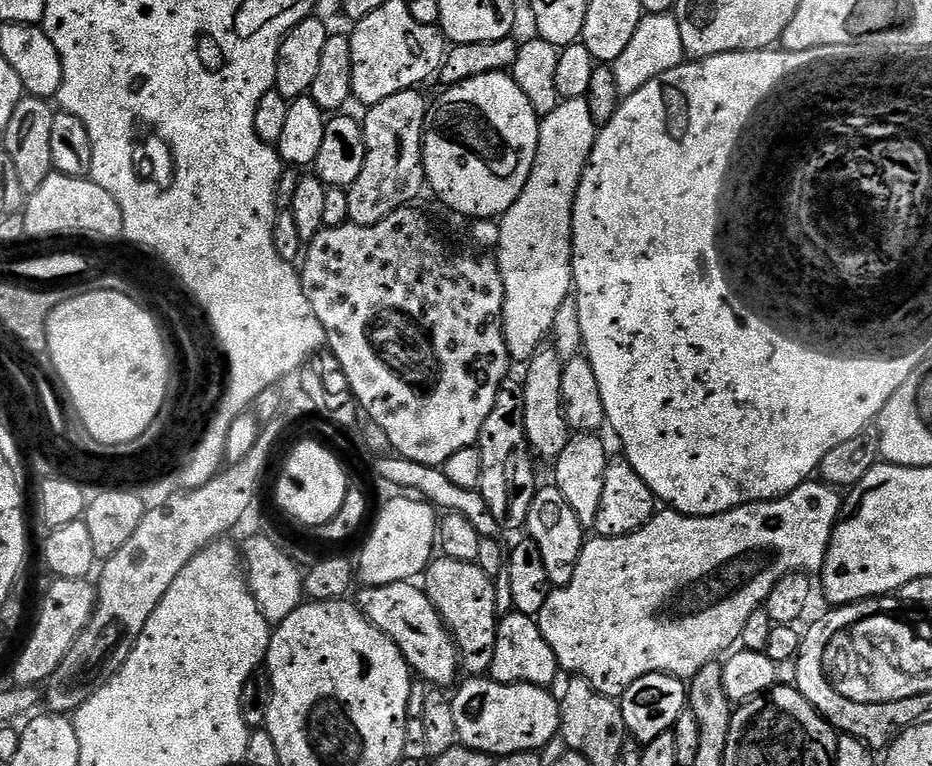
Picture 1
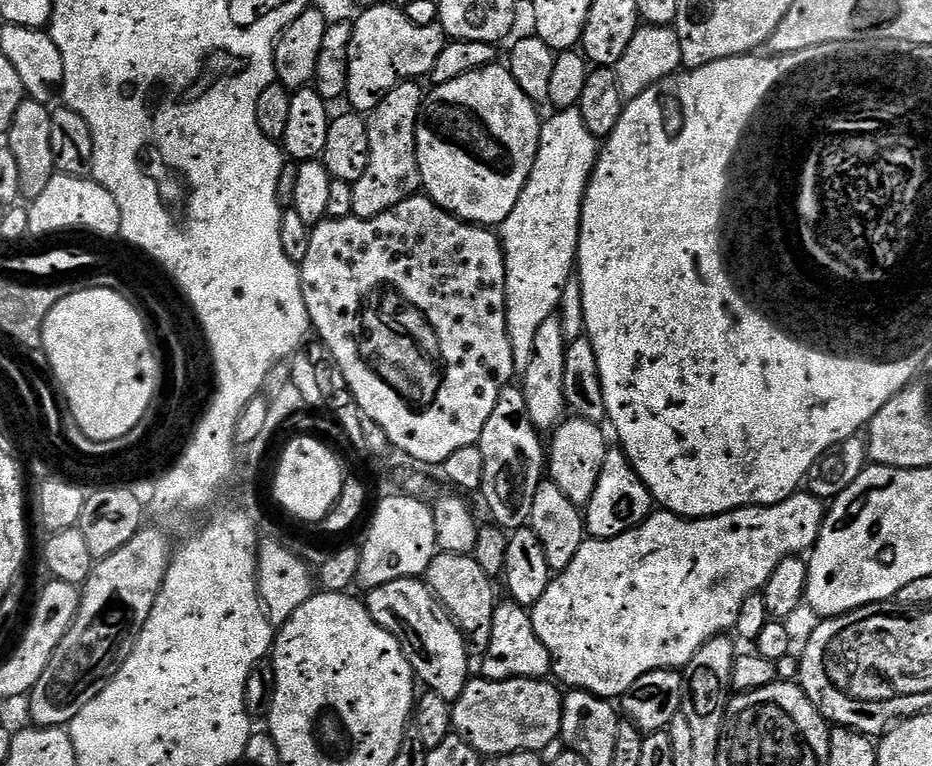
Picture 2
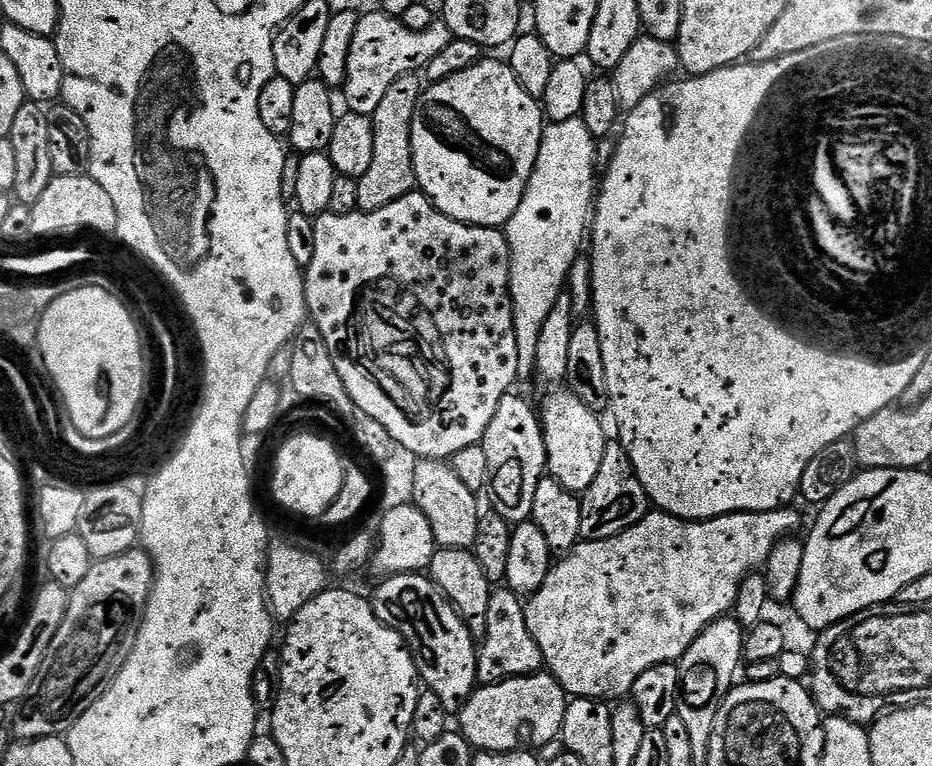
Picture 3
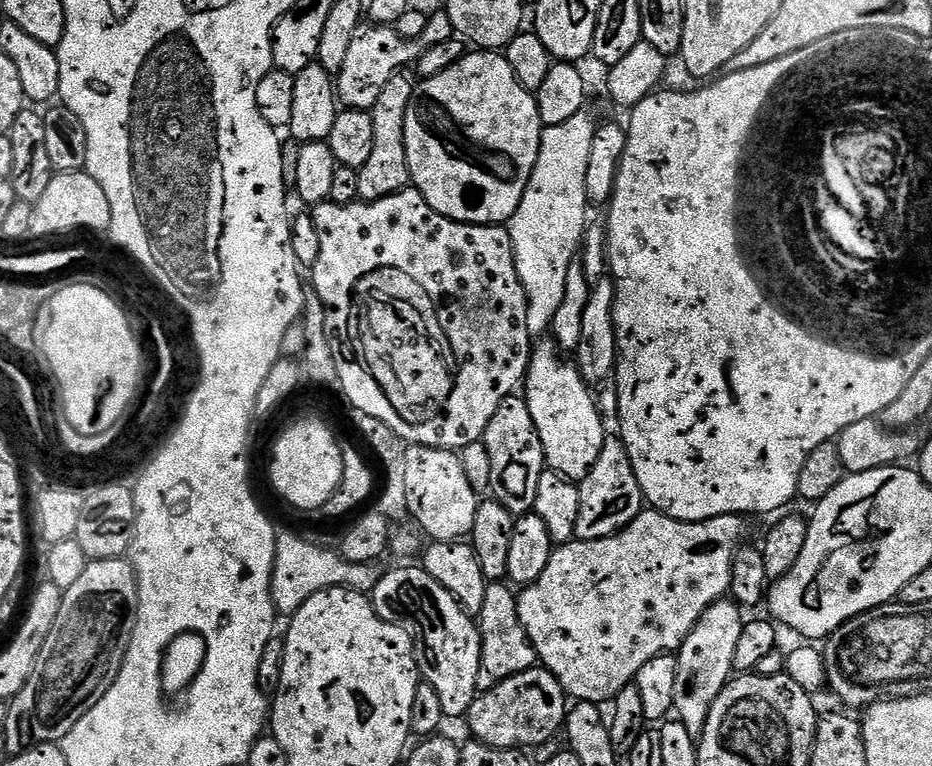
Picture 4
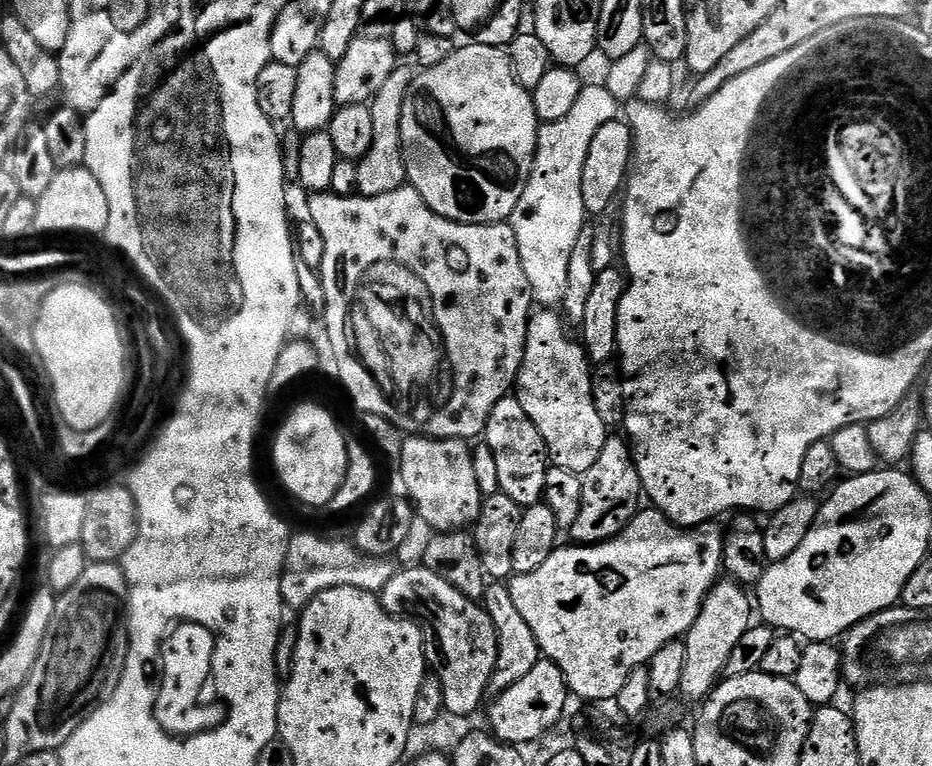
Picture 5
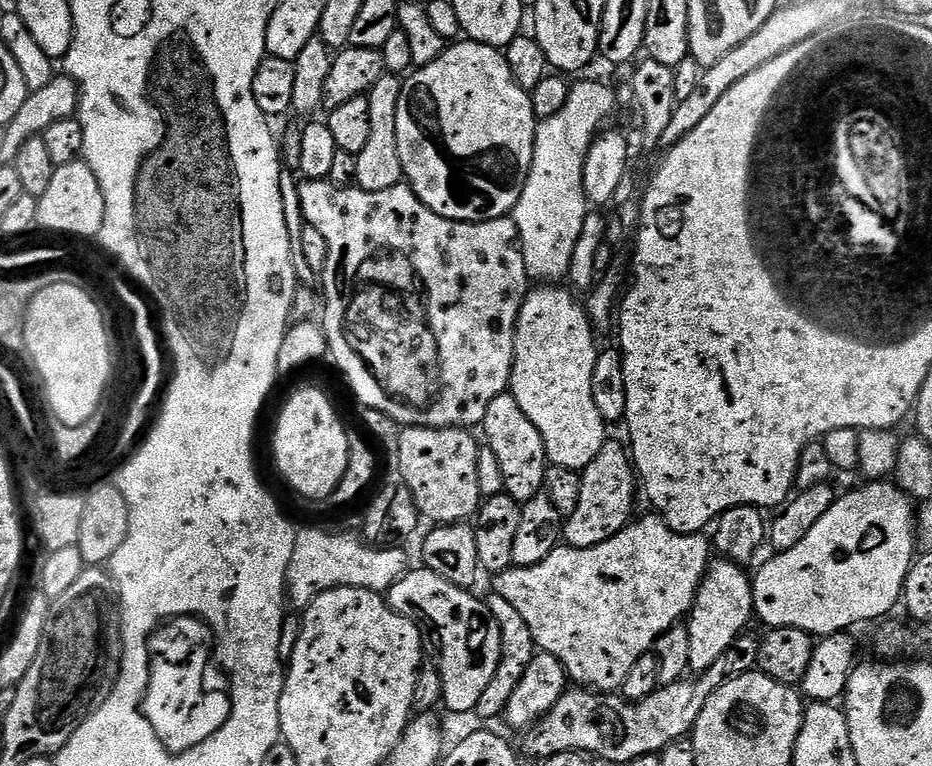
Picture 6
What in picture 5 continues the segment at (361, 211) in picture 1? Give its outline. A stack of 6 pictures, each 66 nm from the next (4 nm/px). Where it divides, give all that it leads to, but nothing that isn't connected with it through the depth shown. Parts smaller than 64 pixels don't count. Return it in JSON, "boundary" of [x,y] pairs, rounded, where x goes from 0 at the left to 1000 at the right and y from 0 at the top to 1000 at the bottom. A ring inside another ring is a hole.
{"boundary":[[[426,86],[418,102],[414,102],[410,117],[406,117],[406,123],[401,123],[397,132],[401,185],[397,185],[397,196],[393,196],[393,201],[384,210],[384,252],[387,256],[418,253],[418,248],[435,244],[438,228],[431,196],[431,133],[436,133],[436,117],[440,117],[443,98],[443,90]]]}

